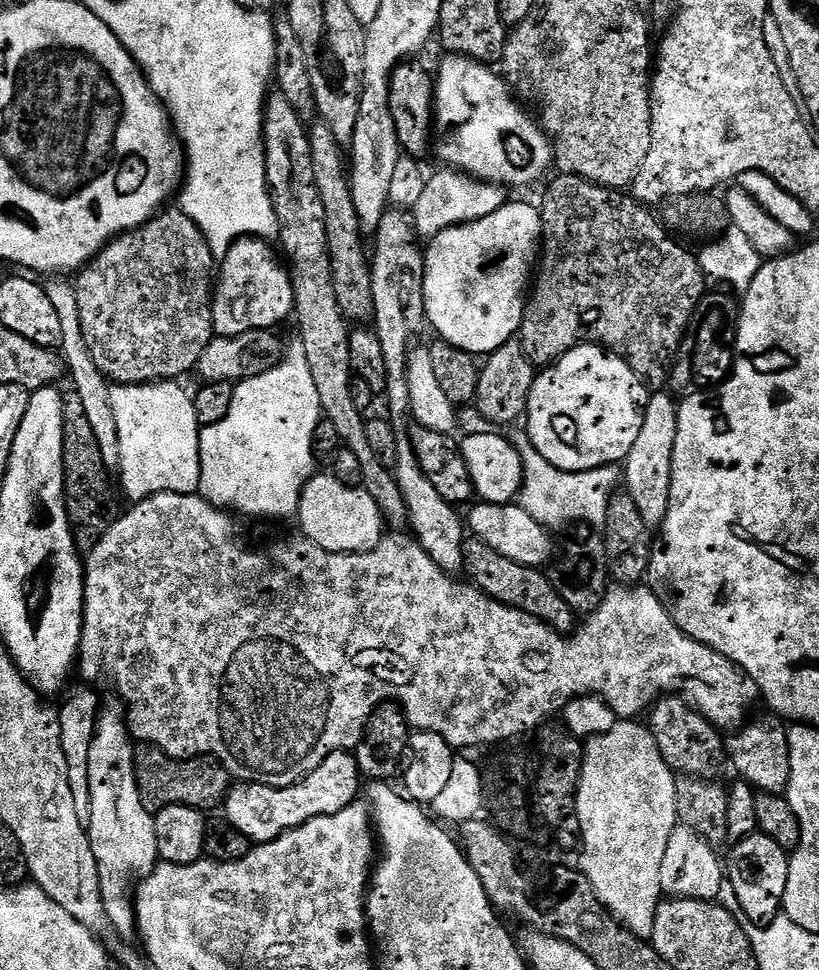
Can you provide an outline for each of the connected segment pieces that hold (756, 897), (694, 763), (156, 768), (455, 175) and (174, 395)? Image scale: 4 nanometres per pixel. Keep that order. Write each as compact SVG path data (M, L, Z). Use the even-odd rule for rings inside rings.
M759 834L735 841L731 847L732 857L726 860L726 880L732 886L735 903L740 903L739 911L746 913L748 920L764 927L781 915L789 878L789 853L778 842Z
M665 694L654 703L648 715L648 727L658 744L659 753L673 773L704 779L713 779L717 775L720 760L725 755L723 735L685 698L678 694Z
M152 744L135 745L136 781L142 798L142 806L153 814L166 806L190 806L201 810L219 809L228 799L228 790L233 787L234 777L223 764L212 758L176 760L158 750Z
M440 170L431 173L426 186L418 197L418 202L411 208L410 215L416 225L416 235L420 238L431 238L442 234L442 230L450 230L456 224L469 224L481 220L494 210L505 204L505 189L498 184L490 184L486 180L478 180L475 176L459 170Z
M176 382L151 384L117 384L110 388L111 409L118 426L121 462L118 475L129 501L139 502L163 492L193 494L200 486L200 429L192 396L184 393Z

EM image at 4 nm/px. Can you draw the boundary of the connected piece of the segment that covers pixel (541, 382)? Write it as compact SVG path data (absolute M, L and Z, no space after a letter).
M580 344L537 375L530 390L526 431L532 445L563 472L589 472L627 460L638 434L650 388L621 358L598 344Z

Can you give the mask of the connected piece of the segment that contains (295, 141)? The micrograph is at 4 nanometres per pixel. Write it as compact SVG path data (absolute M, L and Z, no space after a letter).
M279 90L273 91L264 101L264 156L268 191L272 193L272 205L280 223L278 244L288 255L295 298L294 320L300 323L298 343L304 347L304 357L314 374L314 386L318 390L323 419L334 422L341 445L349 448L362 465L362 487L378 502L393 529L404 530L410 519L406 498L398 490L393 469L383 464L374 454L366 439L366 416L354 406L352 393L353 374L350 366L349 321L345 320L332 273L332 255L326 238L326 210L322 207L322 194L318 194L318 182L314 182L314 158L310 154L309 125L300 111Z

